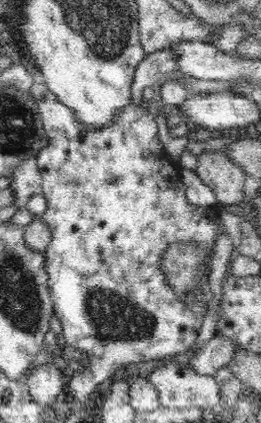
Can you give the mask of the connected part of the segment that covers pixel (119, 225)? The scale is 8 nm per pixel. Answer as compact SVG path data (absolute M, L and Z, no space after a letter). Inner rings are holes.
M45 92L41 100L37 100L36 106L38 113L40 113L40 121L42 127L46 131L48 137L48 144L38 153L37 165L39 166L40 174L42 175L41 192L47 200L47 209L40 216L50 227L52 231L52 238L49 247L45 250L45 263L46 270L49 273L49 287L50 295L53 300L54 316L60 321L62 326L62 335L65 338L65 344L68 347L78 348L83 350L88 356L89 366L84 368L86 378L80 380L67 381L67 388L63 395L66 400L69 399L76 405L84 405L87 403L91 394L98 387L103 387L109 381L118 376L120 366L122 364L133 364L136 362L144 362L144 360L156 360L166 358L166 356L174 356L180 354L193 346L200 334L200 327L202 326L203 316L206 313L206 304L201 300L201 296L197 296L197 292L193 290L186 290L184 296L179 296L177 292L167 283L167 276L163 268L161 268L161 260L165 252L170 248L170 245L193 245L196 244L198 251L204 253L204 268L198 274L198 285L200 285L200 293L203 291L201 288L207 283L210 273L210 263L212 255L214 254L214 245L218 235L228 233L222 227L220 218L221 205L216 204L213 206L198 206L192 207L186 199L186 190L182 183L180 168L175 165L168 154L165 153L160 138L158 137L158 125L156 125L156 118L148 113L147 109L142 105L126 105L124 108L118 108L114 120L108 126L102 128L90 128L82 124L74 114L71 108L62 104L52 92ZM80 132L85 133L83 138L79 138Z

